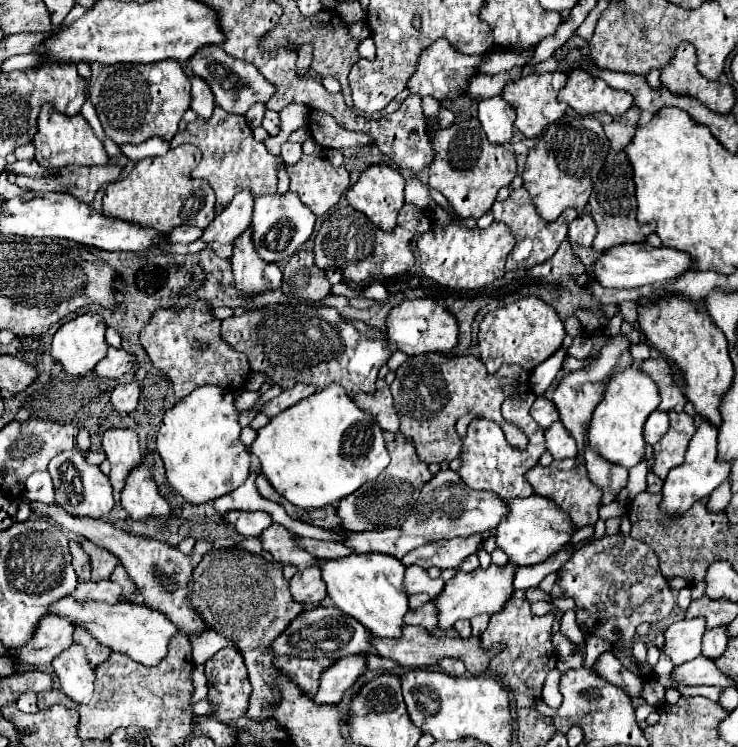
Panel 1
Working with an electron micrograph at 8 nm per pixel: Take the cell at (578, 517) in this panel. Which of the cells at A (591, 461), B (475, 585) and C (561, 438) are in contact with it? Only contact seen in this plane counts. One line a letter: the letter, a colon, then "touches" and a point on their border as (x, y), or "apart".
A: touches (593, 483)
B: apart
C: touches (564, 458)

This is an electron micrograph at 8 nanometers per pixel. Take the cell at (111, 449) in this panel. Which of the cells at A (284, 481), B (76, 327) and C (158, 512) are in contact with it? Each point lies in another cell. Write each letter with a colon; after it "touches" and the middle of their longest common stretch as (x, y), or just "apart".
A: apart
B: apart
C: touches (125, 482)

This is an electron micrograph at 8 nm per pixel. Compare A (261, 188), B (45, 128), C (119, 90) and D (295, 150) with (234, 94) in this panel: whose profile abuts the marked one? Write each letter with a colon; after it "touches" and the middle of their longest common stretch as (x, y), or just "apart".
A: touches (229, 111)
B: apart
C: touches (187, 71)
D: apart

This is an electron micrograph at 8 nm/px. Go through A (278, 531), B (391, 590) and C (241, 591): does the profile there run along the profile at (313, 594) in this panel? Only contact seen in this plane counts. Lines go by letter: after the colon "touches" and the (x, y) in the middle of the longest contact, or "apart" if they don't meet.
A: touches (306, 566)
B: touches (322, 580)
C: touches (293, 597)

